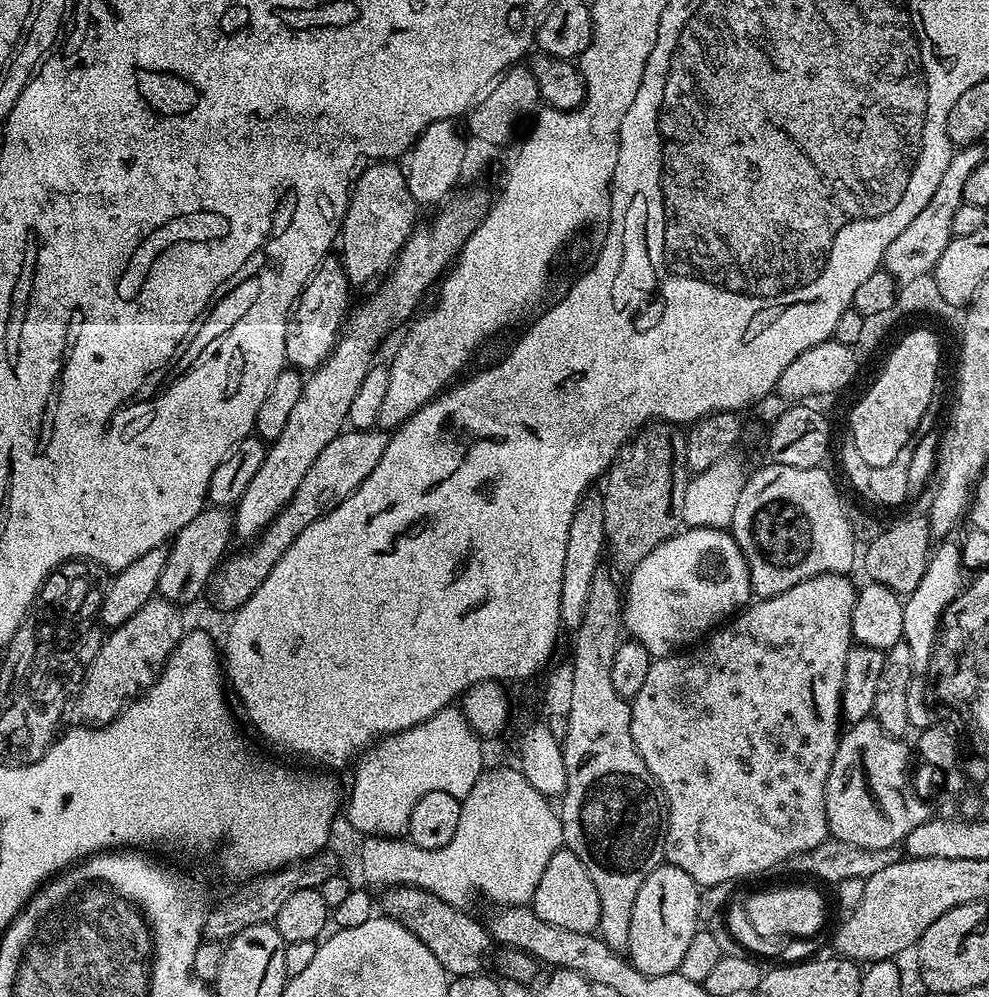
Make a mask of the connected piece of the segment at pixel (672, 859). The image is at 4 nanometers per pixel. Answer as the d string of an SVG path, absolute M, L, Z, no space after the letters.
M839 572L822 574L806 578L806 582L798 582L798 586L782 590L782 594L765 596L749 603L743 611L733 615L723 626L717 627L703 642L673 655L653 659L642 690L631 697L630 734L634 738L634 746L638 754L642 754L642 762L646 762L666 801L665 861L678 870L686 870L686 874L690 874L690 878L701 889L707 890L715 884L728 884L731 880L764 872L783 860L785 863L798 854L814 850L814 846L829 839L824 795L826 778L830 774L830 766L834 762L834 754L842 735L840 699L846 674L846 654L854 643L852 615L858 591L857 585L852 585L848 579L847 575Z

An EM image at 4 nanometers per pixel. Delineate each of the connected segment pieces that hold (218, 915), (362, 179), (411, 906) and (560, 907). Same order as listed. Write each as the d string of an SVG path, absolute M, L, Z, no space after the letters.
M323 852L310 859L289 864L276 872L267 872L243 881L242 886L209 909L203 926L203 939L225 943L248 926L273 923L279 910L282 910L283 903L290 898L291 894L300 889L320 887L326 878L335 873L333 861L335 862L335 859L331 855Z
M396 162L369 163L359 173L361 176L355 177L356 185L353 188L351 185L348 208L338 237L338 255L344 263L349 285L379 281L395 264L396 255L417 227L418 205L410 194L405 169L398 165Z
M399 884L397 888L383 889L378 904L389 921L406 926L438 958L449 977L474 976L485 971L484 955L491 953L494 941L488 929L480 924L463 907L442 902L438 894L430 894L421 888Z
M560 847L546 862L546 870L542 870L542 878L538 882L538 890L534 890L530 907L542 918L542 922L550 922L550 926L562 926L562 930L578 930L595 933L600 927L600 907L598 906L598 890L594 890L594 881L586 866L582 866L582 858L566 847Z

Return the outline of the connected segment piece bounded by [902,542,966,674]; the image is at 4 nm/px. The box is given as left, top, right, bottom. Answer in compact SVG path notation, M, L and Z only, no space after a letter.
M940 542L940 544L931 549L928 565L926 566L926 574L922 574L922 582L918 582L918 586L913 592L907 593L904 600L904 613L902 614L902 630L904 631L904 641L910 646L910 654L912 655L913 673L928 672L932 666L932 654L936 650L936 641L940 630L940 619L944 617L944 611L950 606L950 602L954 602L954 598L959 596L962 591L962 585L965 583L966 576L962 571L960 563L960 545L952 542L952 544L944 544L948 542Z

